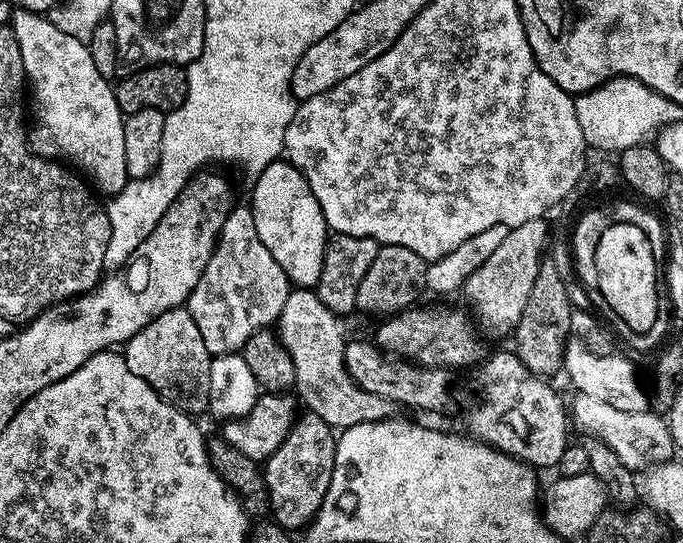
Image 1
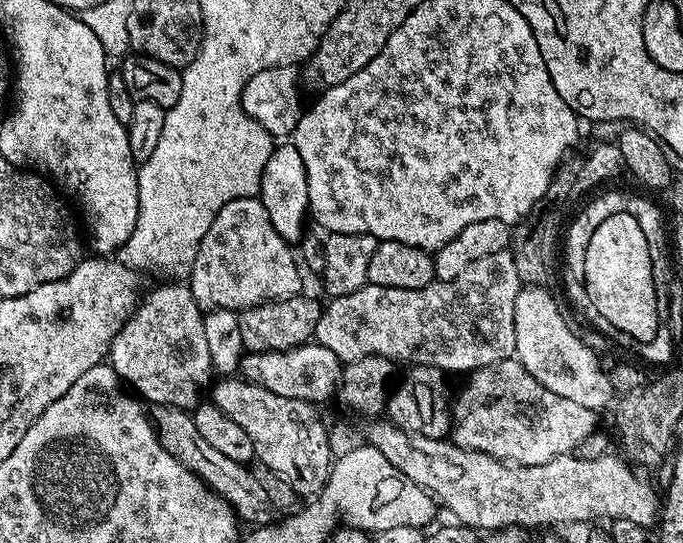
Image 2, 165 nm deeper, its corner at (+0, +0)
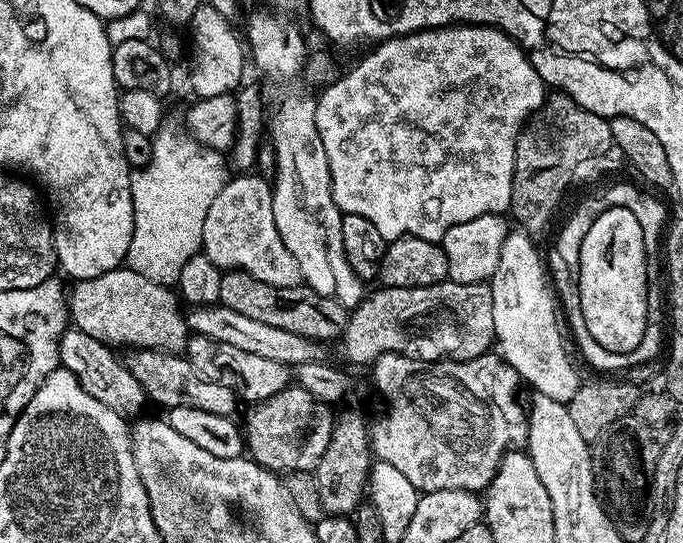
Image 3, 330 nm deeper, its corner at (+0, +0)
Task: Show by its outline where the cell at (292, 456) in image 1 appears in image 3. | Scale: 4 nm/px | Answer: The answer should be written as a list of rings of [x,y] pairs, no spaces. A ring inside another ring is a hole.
[[[142,348],[129,351],[126,363],[130,374],[138,378],[145,397],[156,404],[161,404],[164,410],[174,406],[194,406],[194,410],[210,410],[210,414],[232,416],[235,413],[238,398],[226,386],[218,382],[210,382],[188,361],[187,355],[175,352],[162,352],[158,349]]]

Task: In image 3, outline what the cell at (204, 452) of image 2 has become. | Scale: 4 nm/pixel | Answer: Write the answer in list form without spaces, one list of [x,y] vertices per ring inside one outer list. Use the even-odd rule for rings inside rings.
[[[69,326],[60,339],[60,364],[78,378],[82,390],[90,394],[90,398],[98,398],[102,406],[110,406],[119,416],[136,418],[146,405],[146,397],[138,378],[130,374],[127,363],[115,356],[117,354],[109,345],[83,333],[75,326]],[[140,412],[140,413],[139,413]],[[132,416],[132,417],[131,417]]]

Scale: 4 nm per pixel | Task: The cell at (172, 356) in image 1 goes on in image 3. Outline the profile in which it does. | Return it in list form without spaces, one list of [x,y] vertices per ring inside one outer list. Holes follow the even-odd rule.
[[[127,266],[107,271],[94,279],[75,281],[67,295],[71,323],[92,338],[98,338],[104,344],[114,348],[126,346],[135,349],[158,349],[162,352],[183,353],[187,349],[190,329],[185,313],[180,312],[179,299],[175,291],[167,285],[152,283],[148,278],[138,274]]]

